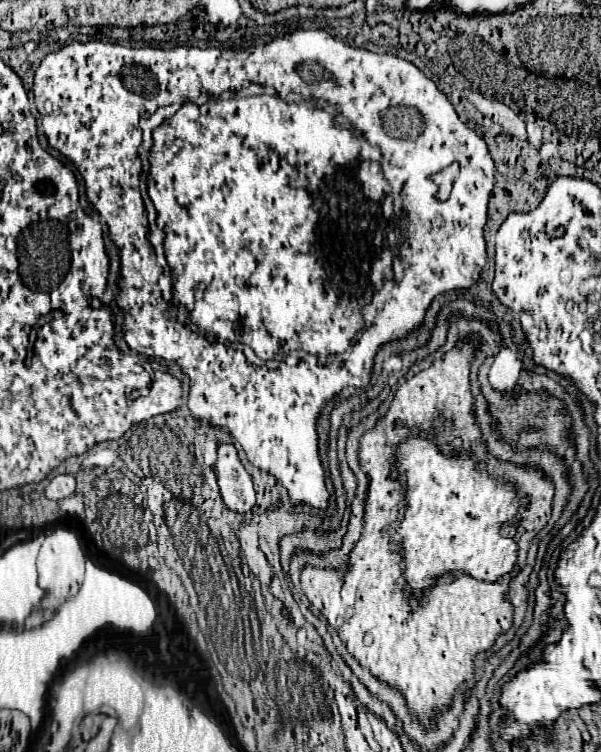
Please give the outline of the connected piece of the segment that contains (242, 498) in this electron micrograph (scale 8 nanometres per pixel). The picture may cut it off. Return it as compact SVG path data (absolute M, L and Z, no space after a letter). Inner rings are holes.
M227 440L217 446L215 472L225 506L239 514L251 512L255 506L253 482L237 456L237 448L233 446L233 442Z

